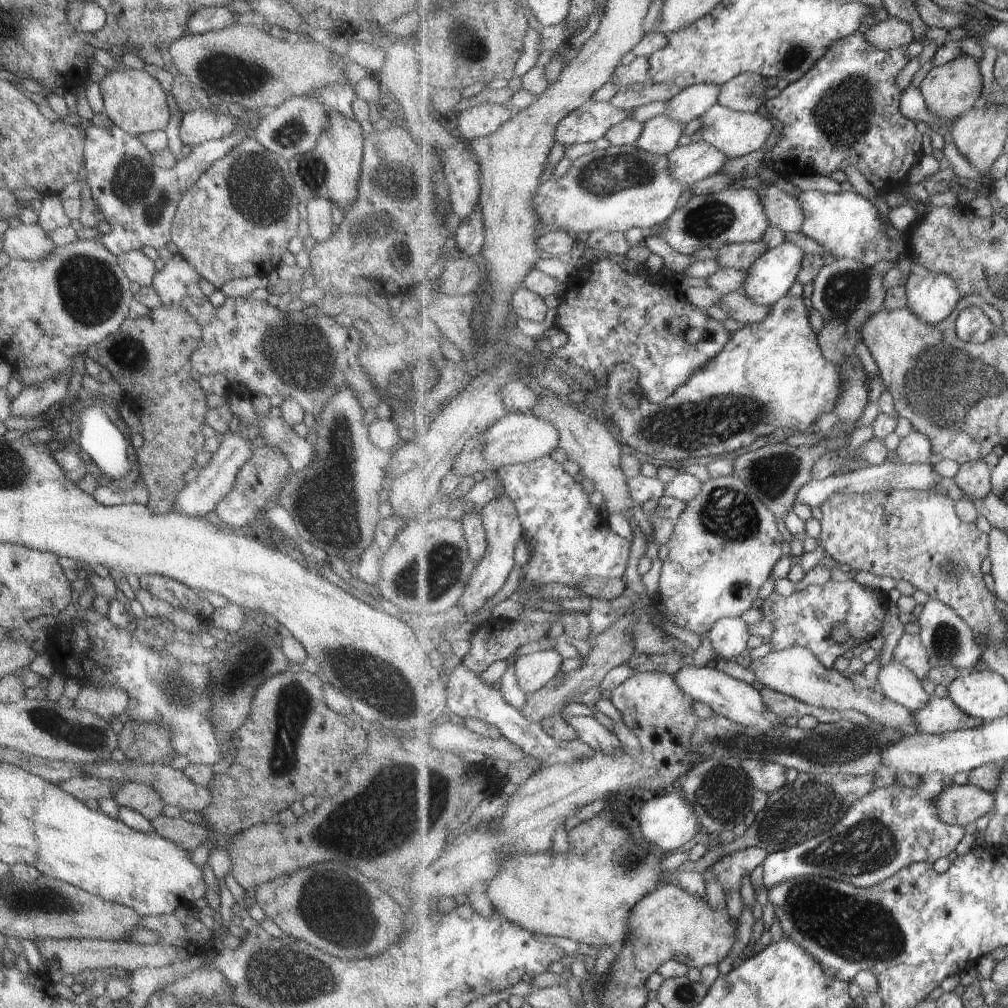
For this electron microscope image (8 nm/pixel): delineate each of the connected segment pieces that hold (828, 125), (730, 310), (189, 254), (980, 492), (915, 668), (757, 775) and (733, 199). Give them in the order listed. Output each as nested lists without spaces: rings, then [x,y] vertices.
[[[859,32],[834,42],[804,77],[789,83],[777,97],[764,104],[784,126],[778,143],[765,153],[765,164],[783,176],[800,173],[827,177],[854,166],[877,191],[885,194],[899,191],[901,184],[907,182],[911,168],[924,154],[920,126],[904,116],[900,109],[903,91],[897,86],[897,72],[907,66],[905,48],[881,50]]]
[[[739,291],[722,295],[715,304],[725,310],[730,318],[745,324],[761,322],[772,309],[772,306],[753,302]]]
[[[250,135],[210,164],[182,194],[170,224],[170,240],[184,261],[217,289],[231,279],[259,274],[272,277],[289,240],[296,236],[300,221],[298,202],[298,196],[289,184],[288,162],[263,148]]]
[[[985,460],[962,464],[954,477],[959,488],[973,499],[984,499],[992,493],[992,469]]]
[[[905,634],[893,650],[893,660],[913,671],[921,680],[933,668],[920,634]]]
[[[745,759],[740,762],[756,791],[770,795],[788,783],[787,767],[773,761]]]
[[[742,188],[739,190],[723,189],[717,193],[712,193],[712,194],[702,195],[702,196],[693,196],[686,202],[686,205],[684,205],[680,209],[677,209],[670,216],[669,222],[663,231],[664,234],[659,237],[662,238],[663,240],[665,240],[665,242],[667,242],[669,244],[669,246],[671,246],[671,248],[673,248],[673,250],[677,251],[678,253],[685,254],[685,256],[687,256],[687,254],[690,254],[690,255],[695,254],[695,252],[697,252],[697,250],[699,250],[700,248],[710,248],[712,250],[713,249],[718,250],[718,249],[721,249],[722,246],[730,245],[733,243],[737,243],[737,244],[739,244],[739,243],[756,243],[757,241],[761,241],[762,238],[765,236],[767,229],[770,228],[771,224],[769,222],[769,219],[767,218],[767,215],[765,214],[765,211],[763,208],[763,203],[762,203],[762,200],[760,199],[758,192],[759,192],[759,190],[756,191],[755,189],[747,189],[747,188]]]

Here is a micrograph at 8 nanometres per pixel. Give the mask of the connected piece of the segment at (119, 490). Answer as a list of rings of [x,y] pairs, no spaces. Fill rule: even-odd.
[[[130,479],[114,482],[110,487],[96,486],[90,495],[100,505],[124,505],[127,503],[145,505],[147,502],[146,488],[139,479],[135,482],[131,482]]]

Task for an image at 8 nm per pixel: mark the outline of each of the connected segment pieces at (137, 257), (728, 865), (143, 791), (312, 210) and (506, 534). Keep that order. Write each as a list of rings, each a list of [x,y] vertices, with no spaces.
[[[133,249],[115,256],[117,264],[131,283],[138,284],[140,287],[152,283],[156,269],[153,267],[153,261],[149,260],[143,252]]]
[[[749,847],[726,854],[712,865],[712,872],[727,894],[739,892],[743,878],[753,872],[769,853],[759,847]]]
[[[133,780],[120,784],[112,799],[118,806],[142,814],[148,821],[159,815],[164,805],[160,796],[149,785],[136,783]]]
[[[321,197],[307,198],[305,222],[307,222],[307,234],[309,238],[322,241],[334,228],[331,221],[330,200]]]
[[[507,492],[498,499],[487,503],[479,513],[486,528],[488,547],[485,556],[472,570],[471,576],[467,579],[463,594],[456,602],[456,608],[461,609],[465,614],[473,614],[473,612],[481,610],[507,584],[509,574],[511,574],[513,566],[517,563],[517,547],[523,538],[525,538],[524,526],[517,507]]]

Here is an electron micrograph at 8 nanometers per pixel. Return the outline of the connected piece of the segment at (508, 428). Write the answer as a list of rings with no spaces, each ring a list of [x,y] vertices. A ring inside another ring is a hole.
[[[507,412],[480,433],[480,436],[484,442],[485,458],[497,468],[526,463],[547,456],[559,447],[560,441],[557,427],[533,412],[518,414]]]

